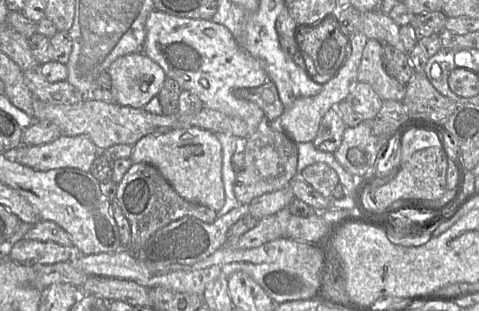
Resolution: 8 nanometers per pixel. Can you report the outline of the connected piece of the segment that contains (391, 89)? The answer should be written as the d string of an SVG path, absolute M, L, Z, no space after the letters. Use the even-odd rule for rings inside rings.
M368 39L358 68L357 81L369 84L383 101L402 102L406 94L406 85L385 71L382 57L382 43L376 39Z

